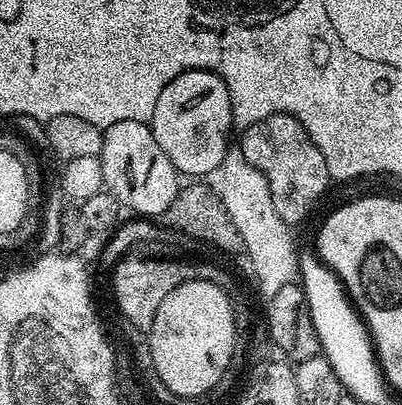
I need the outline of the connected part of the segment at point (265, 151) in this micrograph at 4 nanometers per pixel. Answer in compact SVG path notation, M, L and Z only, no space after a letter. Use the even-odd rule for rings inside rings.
M291 113L267 115L267 119L259 119L259 123L244 126L239 142L241 153L267 179L267 187L271 191L271 203L275 203L275 215L283 219L283 223L296 227L309 212L318 208L327 163L323 159L323 151L311 139L311 135L303 127L303 123Z

